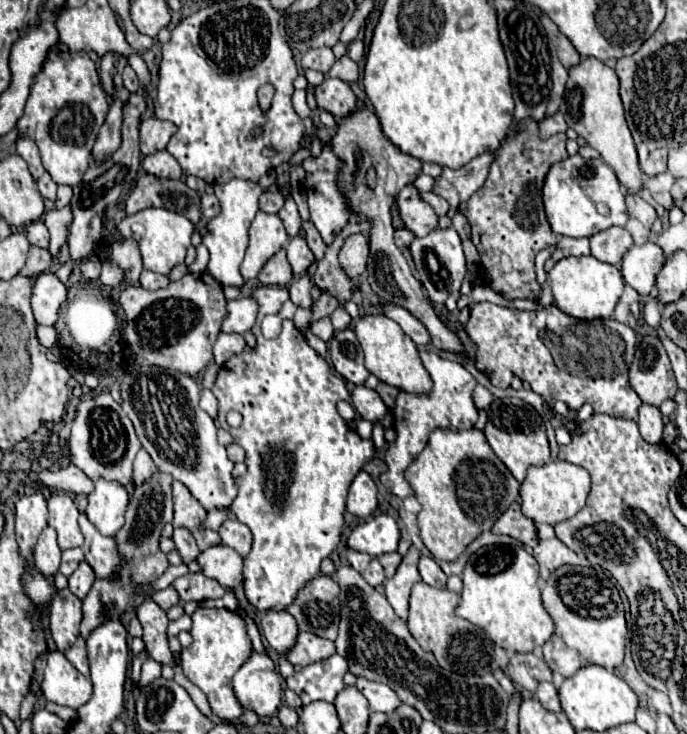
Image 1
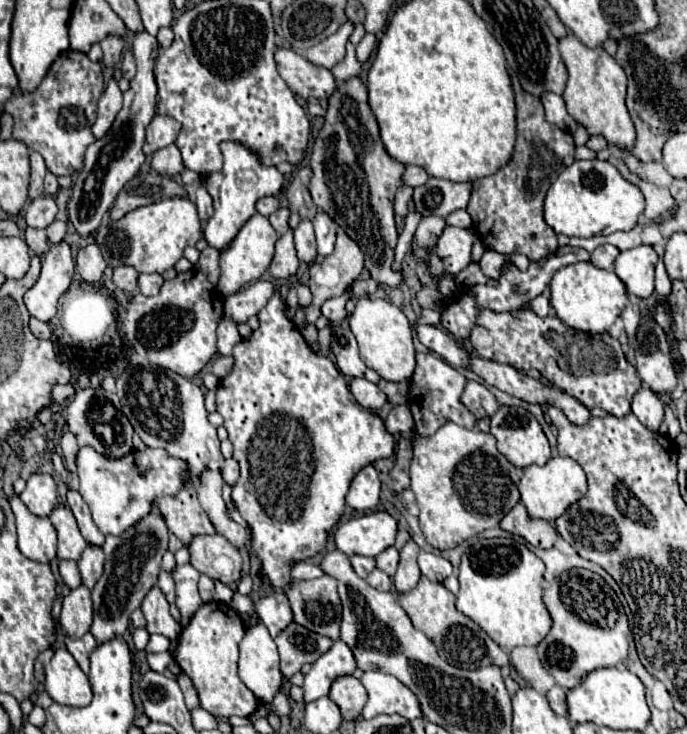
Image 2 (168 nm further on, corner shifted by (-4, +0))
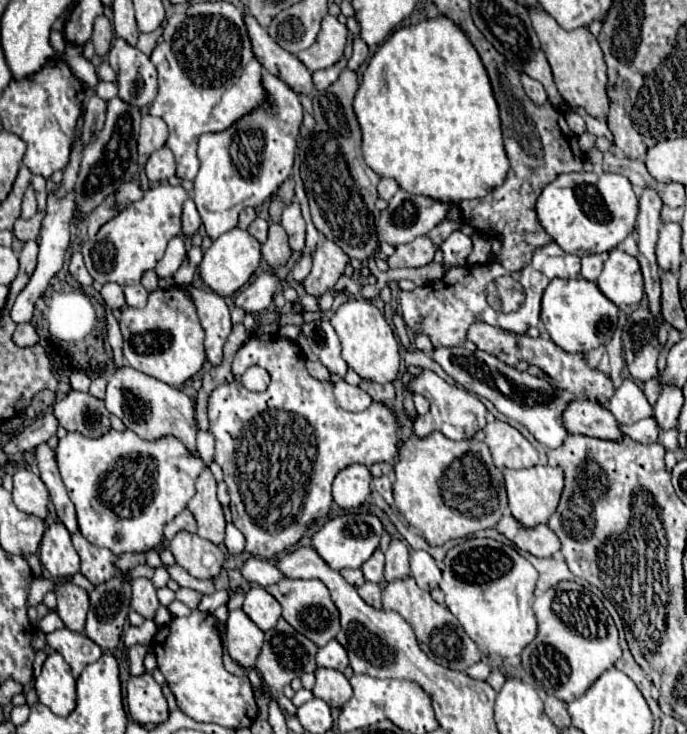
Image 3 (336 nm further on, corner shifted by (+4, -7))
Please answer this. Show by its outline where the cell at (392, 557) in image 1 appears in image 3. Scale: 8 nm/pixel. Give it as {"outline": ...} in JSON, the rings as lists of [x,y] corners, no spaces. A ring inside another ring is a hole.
{"outline":[[[376,549],[372,553],[372,557],[360,567],[366,581],[372,581],[372,583],[384,583],[384,553],[380,549]]]}

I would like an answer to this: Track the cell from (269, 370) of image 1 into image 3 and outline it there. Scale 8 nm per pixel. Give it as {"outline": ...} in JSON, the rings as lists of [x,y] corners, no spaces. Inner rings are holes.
{"outline":[[[254,335],[236,353],[232,361],[236,381],[220,385],[208,399],[210,433],[216,439],[216,463],[224,471],[224,483],[230,493],[232,523],[246,537],[246,551],[264,559],[274,559],[286,547],[300,541],[304,531],[318,519],[328,515],[332,505],[332,481],[338,471],[352,463],[366,467],[392,461],[398,453],[400,423],[396,411],[384,403],[374,401],[362,413],[350,413],[336,405],[332,383],[322,383],[304,367],[302,351],[296,343],[278,335]],[[252,367],[264,367],[270,373],[270,385],[264,393],[248,391],[238,379]]]}

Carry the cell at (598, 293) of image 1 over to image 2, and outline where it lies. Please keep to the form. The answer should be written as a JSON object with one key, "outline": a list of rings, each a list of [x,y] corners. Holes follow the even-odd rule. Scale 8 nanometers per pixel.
{"outline":[[[576,262],[560,268],[550,282],[550,304],[556,310],[556,316],[574,330],[584,332],[606,332],[614,320],[620,316],[628,302],[628,292],[624,284],[612,270],[602,270],[592,262]]]}

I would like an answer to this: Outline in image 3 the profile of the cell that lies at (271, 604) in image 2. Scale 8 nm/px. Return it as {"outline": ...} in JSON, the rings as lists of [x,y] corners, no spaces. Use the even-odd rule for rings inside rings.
{"outline":[[[250,587],[242,609],[262,631],[272,629],[280,619],[280,603],[262,587]]]}

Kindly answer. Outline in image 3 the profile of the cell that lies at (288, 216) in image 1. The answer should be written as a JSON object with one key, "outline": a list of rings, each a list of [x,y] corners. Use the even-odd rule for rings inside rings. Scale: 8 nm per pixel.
{"outline":[[[256,217],[256,219],[252,221],[252,225],[248,227],[248,233],[250,233],[254,239],[258,239],[260,243],[264,243],[264,241],[266,241],[266,235],[268,235],[268,221]]]}

